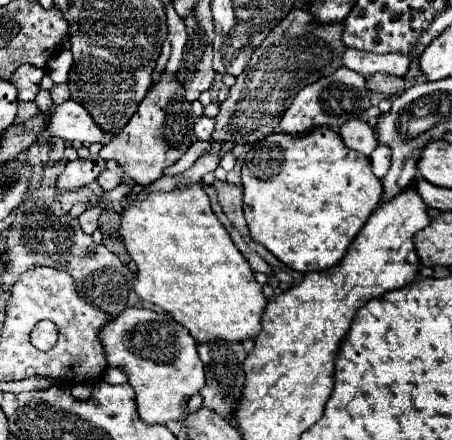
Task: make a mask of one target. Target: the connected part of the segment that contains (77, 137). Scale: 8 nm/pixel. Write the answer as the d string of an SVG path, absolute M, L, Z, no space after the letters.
M67 99L61 105L55 105L51 109L45 131L49 135L61 137L71 143L81 143L81 145L101 143L105 137L101 127L73 99Z

